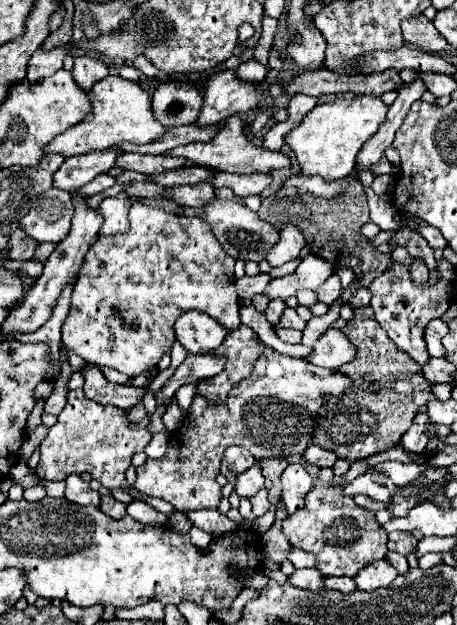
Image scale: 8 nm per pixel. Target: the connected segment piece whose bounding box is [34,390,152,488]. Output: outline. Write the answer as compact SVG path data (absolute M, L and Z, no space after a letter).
M70 390L58 422L50 428L46 440L40 444L40 462L34 472L42 480L66 480L70 474L88 472L104 488L126 488L126 468L136 452L142 452L152 434L146 428L132 430L124 410L116 406L100 406L84 396L82 390Z

